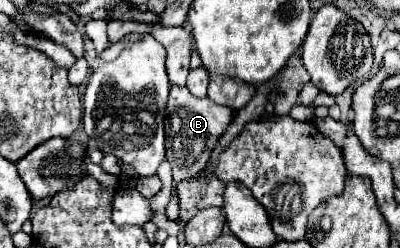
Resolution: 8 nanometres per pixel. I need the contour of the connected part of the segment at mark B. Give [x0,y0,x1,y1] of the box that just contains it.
[166,87,234,185]

